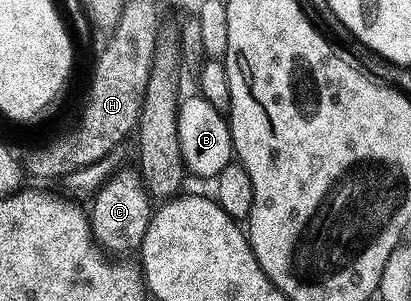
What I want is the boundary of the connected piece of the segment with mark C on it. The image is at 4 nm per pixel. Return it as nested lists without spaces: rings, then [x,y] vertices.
[[[119,169],[108,179],[100,191],[95,192],[90,200],[91,234],[104,251],[123,257],[126,256],[123,255],[126,251],[138,252],[152,214],[153,201],[143,187],[143,179],[139,176],[138,170],[123,171],[123,169]]]

